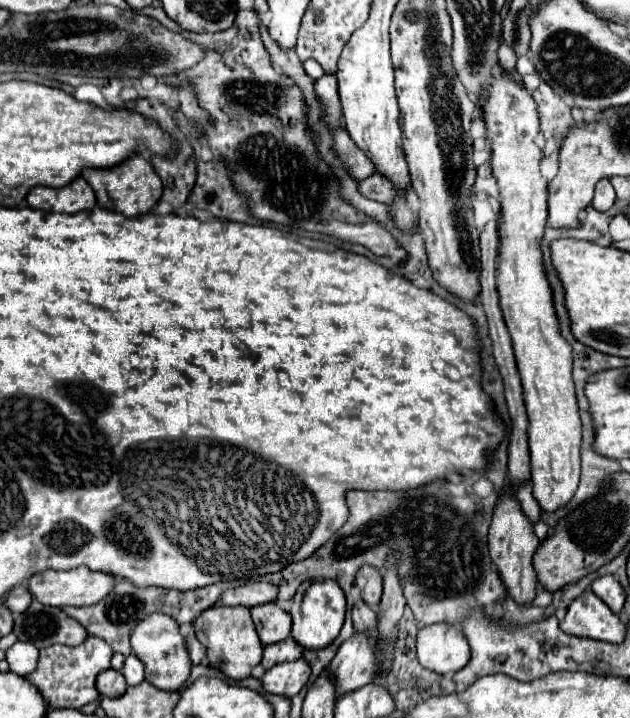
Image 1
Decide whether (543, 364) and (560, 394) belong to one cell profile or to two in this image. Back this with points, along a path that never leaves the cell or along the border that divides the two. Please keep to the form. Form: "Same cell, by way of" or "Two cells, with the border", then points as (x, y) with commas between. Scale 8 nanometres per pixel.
Same cell, by way of (556, 393)

